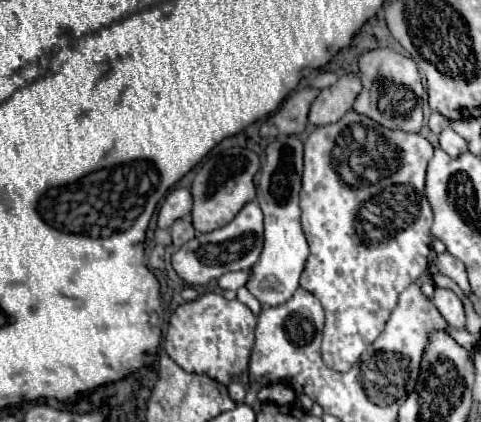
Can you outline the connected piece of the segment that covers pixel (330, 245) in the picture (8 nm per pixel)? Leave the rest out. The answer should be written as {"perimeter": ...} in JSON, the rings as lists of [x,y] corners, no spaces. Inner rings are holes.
{"perimeter":[[[348,110],[336,124],[312,130],[304,142],[300,208],[304,206],[302,230],[310,244],[310,256],[300,286],[324,306],[326,328],[322,358],[332,370],[348,372],[358,362],[360,354],[384,330],[400,292],[428,268],[432,208],[424,194],[424,180],[432,152],[432,144],[422,134],[388,130],[354,110]]]}

